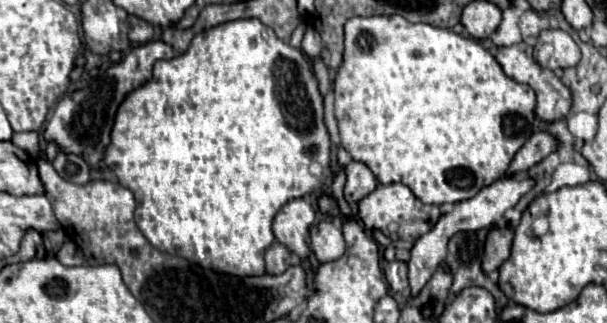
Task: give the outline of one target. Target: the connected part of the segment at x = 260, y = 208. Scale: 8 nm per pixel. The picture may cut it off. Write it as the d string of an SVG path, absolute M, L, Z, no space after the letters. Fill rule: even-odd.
M258 19L228 21L208 31L202 31L192 39L190 49L186 53L170 61L156 61L152 81L134 89L124 99L124 103L116 113L112 141L106 149L104 163L108 165L108 169L112 169L118 175L120 185L134 193L136 225L158 251L184 257L188 261L194 261L196 265L202 265L206 269L214 269L226 275L236 275L236 277L262 275L266 273L264 251L274 243L274 233L272 233L274 215L290 199L304 197L308 193L318 191L330 175L330 137L324 125L324 99L320 95L318 79L312 71L312 63L300 49L294 49L282 39L278 39L276 33L268 25L262 25L262 21Z

